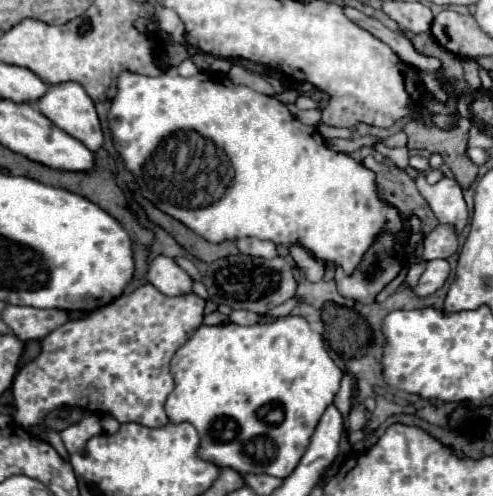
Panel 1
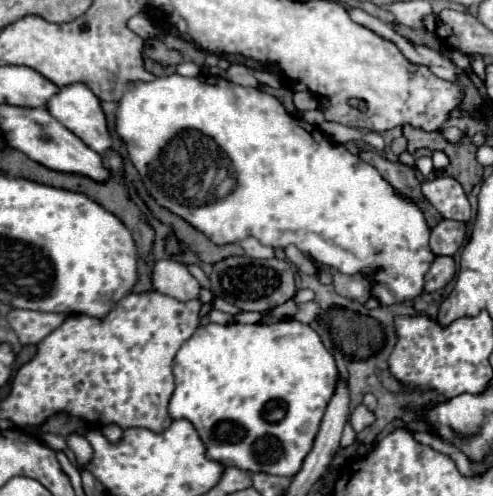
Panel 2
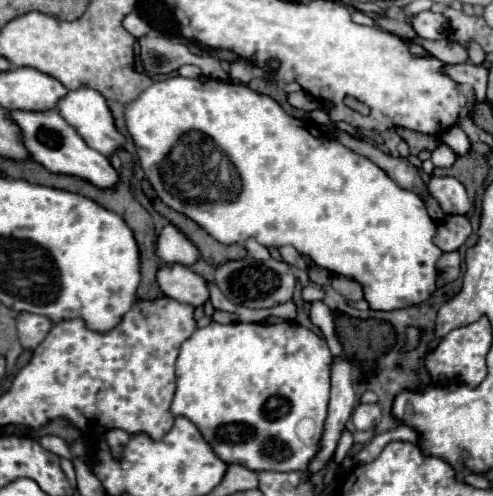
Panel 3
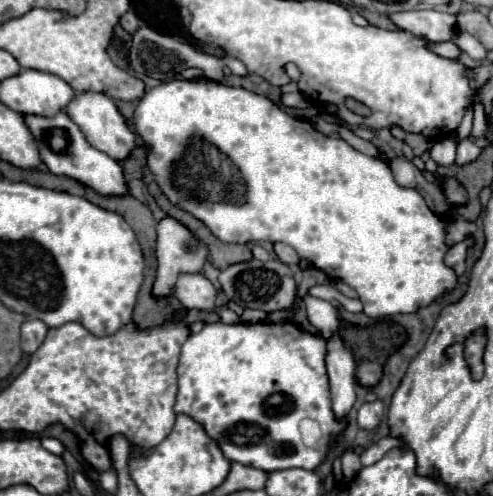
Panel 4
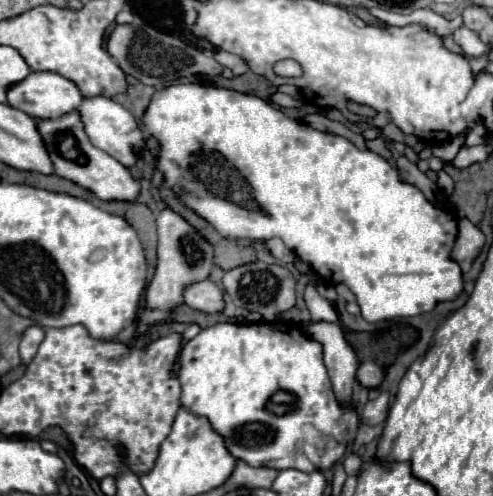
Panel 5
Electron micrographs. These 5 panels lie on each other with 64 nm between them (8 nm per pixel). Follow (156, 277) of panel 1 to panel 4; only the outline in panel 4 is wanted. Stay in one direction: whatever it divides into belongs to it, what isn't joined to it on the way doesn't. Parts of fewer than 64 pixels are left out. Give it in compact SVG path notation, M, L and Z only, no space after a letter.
M180 274L172 288L172 294L188 310L214 310L216 288L200 274Z

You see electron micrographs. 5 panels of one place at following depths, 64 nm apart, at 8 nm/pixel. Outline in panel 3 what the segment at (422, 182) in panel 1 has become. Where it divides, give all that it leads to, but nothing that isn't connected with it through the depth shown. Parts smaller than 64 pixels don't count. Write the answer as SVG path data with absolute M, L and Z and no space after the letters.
M432 176L432 180L428 182L428 192L430 192L430 196L434 196L438 200L440 208L444 208L446 214L466 216L472 208L464 186L456 178Z

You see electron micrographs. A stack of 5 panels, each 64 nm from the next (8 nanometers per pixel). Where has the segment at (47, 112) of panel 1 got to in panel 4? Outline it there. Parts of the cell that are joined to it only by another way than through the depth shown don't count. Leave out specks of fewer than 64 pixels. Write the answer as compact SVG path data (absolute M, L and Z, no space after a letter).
M82 92L82 94L74 94L74 98L70 100L70 104L66 106L66 114L72 118L72 122L82 130L82 134L86 136L88 144L94 146L96 150L108 154L114 160L124 160L130 150L134 148L134 140L136 134L126 126L122 114L118 112L118 108L114 106L114 102L98 92Z

